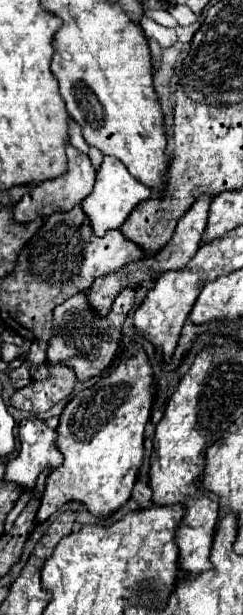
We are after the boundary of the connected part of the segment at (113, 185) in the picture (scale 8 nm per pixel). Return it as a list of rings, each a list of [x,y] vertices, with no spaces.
[[[104,157],[100,169],[98,169],[98,175],[96,175],[96,185],[94,185],[94,191],[80,203],[84,213],[90,217],[92,221],[92,227],[94,227],[94,233],[98,237],[102,237],[108,229],[118,229],[122,227],[122,223],[128,219],[128,215],[132,213],[132,209],[140,203],[140,201],[146,201],[152,197],[152,189],[146,187],[144,183],[138,183],[138,179],[134,179],[122,161],[114,159],[114,157]]]

